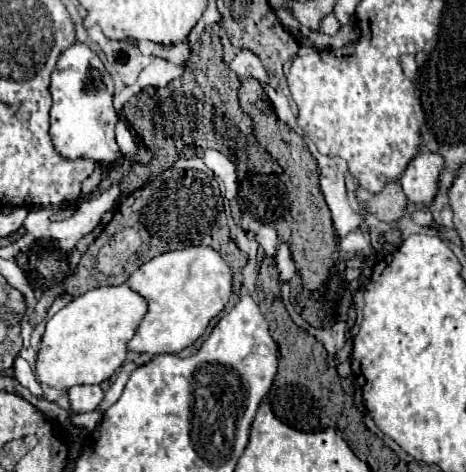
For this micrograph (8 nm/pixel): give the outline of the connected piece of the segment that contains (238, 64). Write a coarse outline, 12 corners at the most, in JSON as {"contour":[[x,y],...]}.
{"contour":[[246,49],[236,55],[230,69],[240,79],[254,77],[268,85],[262,61]]}

